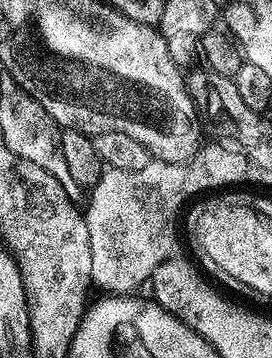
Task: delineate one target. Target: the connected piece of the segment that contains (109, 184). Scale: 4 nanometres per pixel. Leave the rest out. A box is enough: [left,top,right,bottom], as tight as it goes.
[85,160,187,296]

